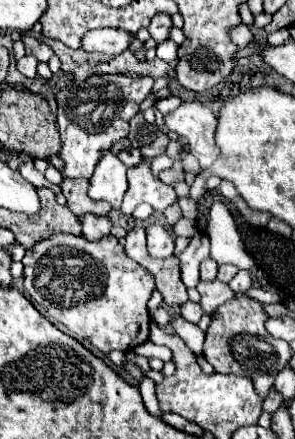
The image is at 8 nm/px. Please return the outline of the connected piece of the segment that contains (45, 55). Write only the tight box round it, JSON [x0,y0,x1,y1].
[22,34,54,62]

